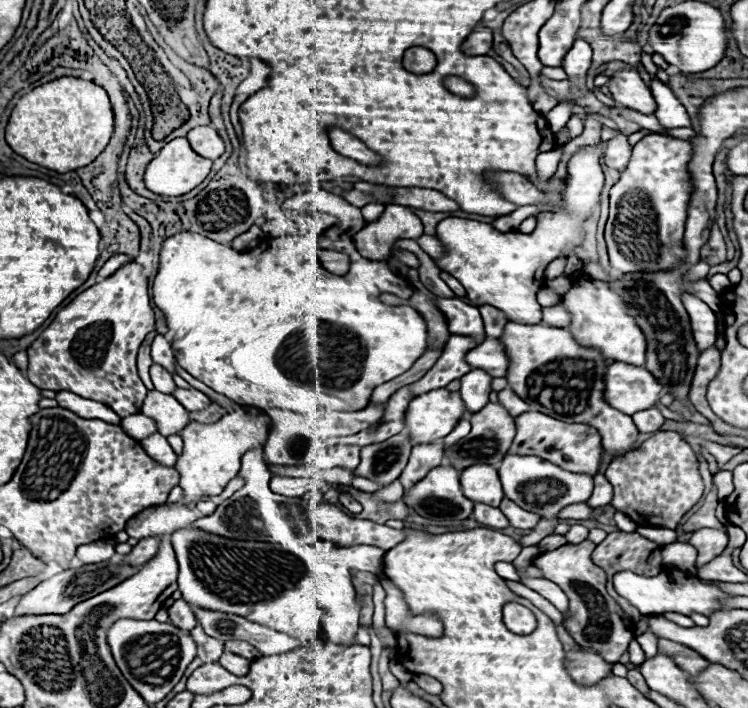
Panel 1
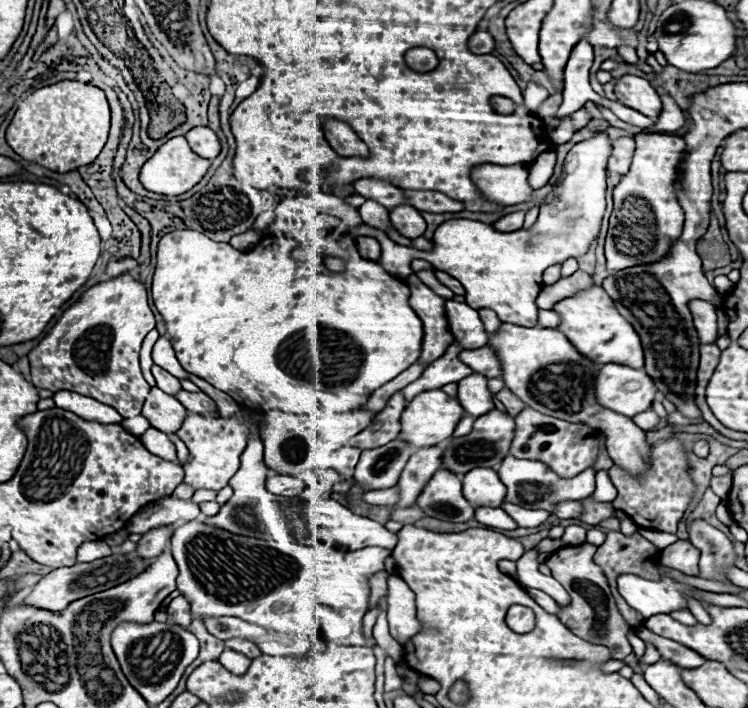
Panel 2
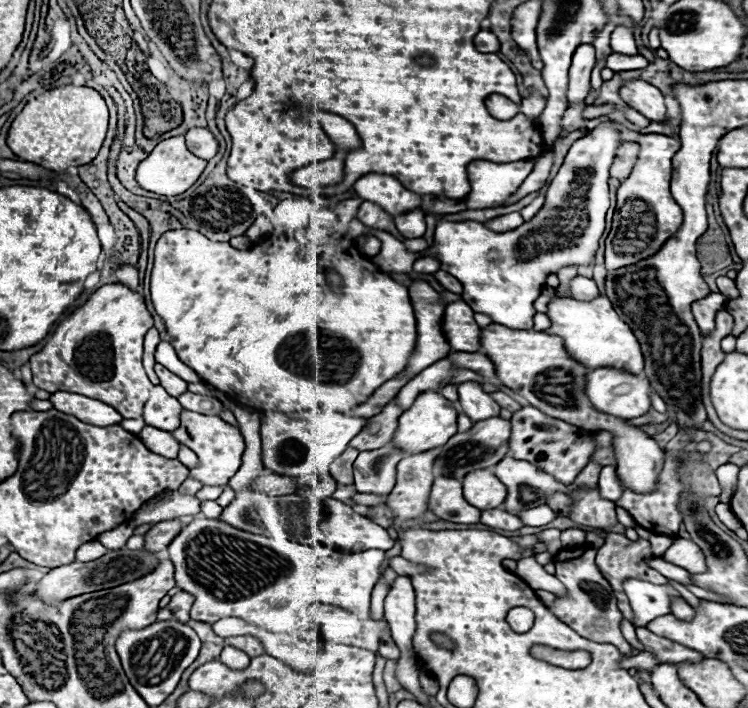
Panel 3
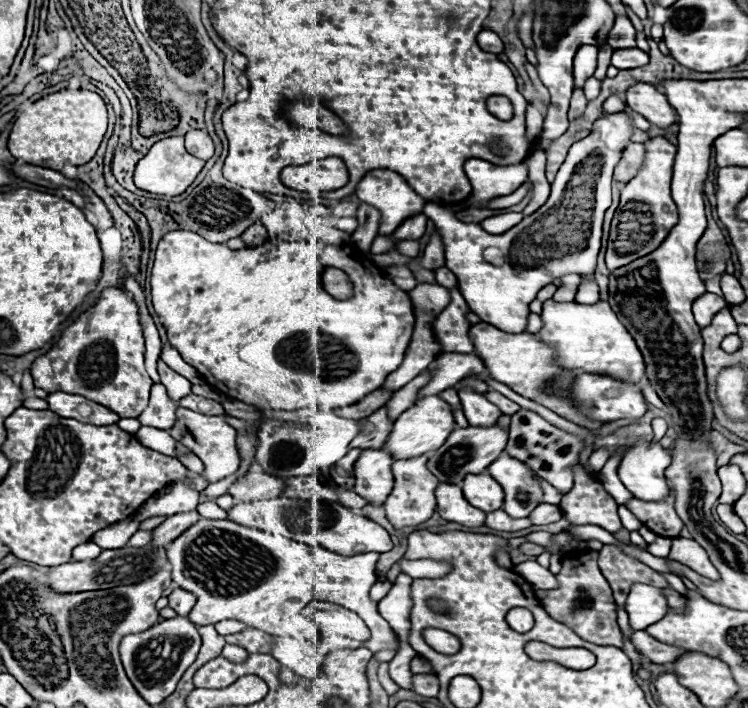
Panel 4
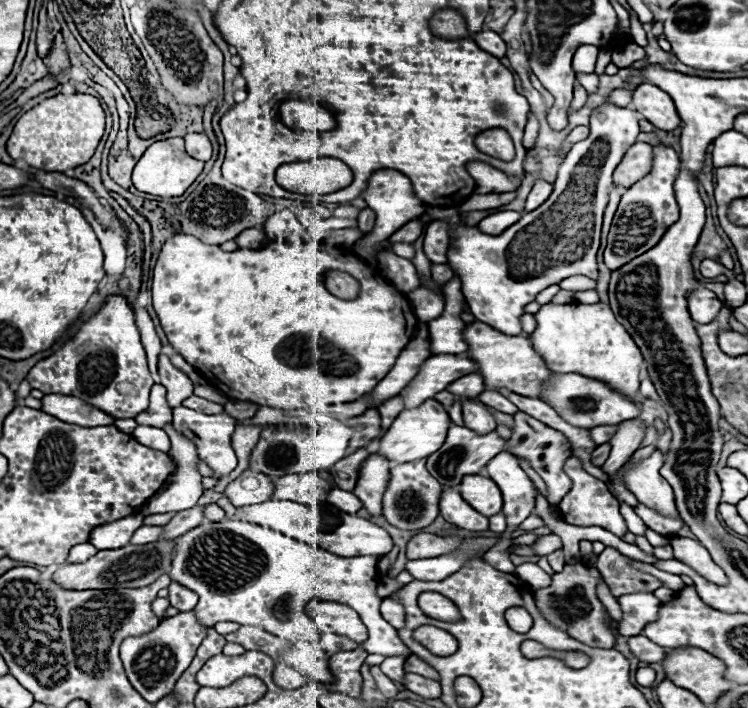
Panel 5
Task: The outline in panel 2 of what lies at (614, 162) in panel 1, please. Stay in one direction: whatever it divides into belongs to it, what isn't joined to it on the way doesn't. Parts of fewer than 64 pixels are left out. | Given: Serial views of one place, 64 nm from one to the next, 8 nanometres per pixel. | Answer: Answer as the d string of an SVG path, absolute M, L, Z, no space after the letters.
M618 138L618 140L614 140L612 156L610 156L610 160L608 160L608 170L610 170L610 172L616 172L616 174L620 174L620 176L624 176L624 174L630 170L634 150L636 150L634 138Z

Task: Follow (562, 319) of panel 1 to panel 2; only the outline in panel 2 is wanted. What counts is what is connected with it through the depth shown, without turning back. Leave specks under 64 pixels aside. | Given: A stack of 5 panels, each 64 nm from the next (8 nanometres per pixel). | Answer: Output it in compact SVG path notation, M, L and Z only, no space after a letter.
M540 310L538 312L538 326L544 326L544 328L556 328L560 324L560 318L556 312L552 310Z

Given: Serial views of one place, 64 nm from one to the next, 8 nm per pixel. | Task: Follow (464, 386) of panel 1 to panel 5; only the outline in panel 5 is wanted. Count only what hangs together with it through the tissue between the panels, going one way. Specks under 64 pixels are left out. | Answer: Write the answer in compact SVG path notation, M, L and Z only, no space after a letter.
M462 398L462 420L464 426L470 430L476 430L476 434L488 434L492 430L496 430L496 422L492 418L492 414L488 412L488 406L472 400L472 398Z

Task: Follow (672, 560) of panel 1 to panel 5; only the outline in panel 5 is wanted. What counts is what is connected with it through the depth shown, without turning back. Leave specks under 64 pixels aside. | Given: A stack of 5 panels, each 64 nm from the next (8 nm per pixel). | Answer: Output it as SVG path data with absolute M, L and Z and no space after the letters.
M672 538L670 545L674 548L674 559L690 566L700 576L709 582L718 585L727 585L728 578L720 566L716 566L708 554L708 550L704 550L704 546L700 546L700 542L692 540L692 538Z

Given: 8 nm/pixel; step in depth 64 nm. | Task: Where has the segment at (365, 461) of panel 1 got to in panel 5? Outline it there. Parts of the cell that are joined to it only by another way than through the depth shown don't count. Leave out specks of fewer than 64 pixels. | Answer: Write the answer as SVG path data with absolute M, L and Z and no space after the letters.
M370 454L360 468L360 478L354 494L360 498L370 516L382 514L382 494L388 486L388 470L388 462L378 454Z

